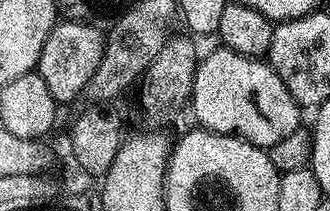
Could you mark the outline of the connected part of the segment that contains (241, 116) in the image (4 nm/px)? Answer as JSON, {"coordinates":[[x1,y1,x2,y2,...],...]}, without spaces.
{"coordinates":[[216,47,216,52,205,55,198,61,195,72,195,85,192,87,190,106,195,107,195,116,199,119,200,129,216,132,222,136,240,136,250,144,256,144,261,149,270,150,281,138,293,134,301,126,301,109,299,103,285,90,285,82,277,78,270,63,254,56,242,56,231,48]]}

